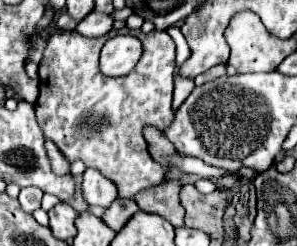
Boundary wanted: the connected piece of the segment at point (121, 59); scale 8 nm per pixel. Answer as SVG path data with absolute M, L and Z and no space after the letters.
M116 35L101 49L101 72L105 76L125 76L141 58L141 42L132 35Z

